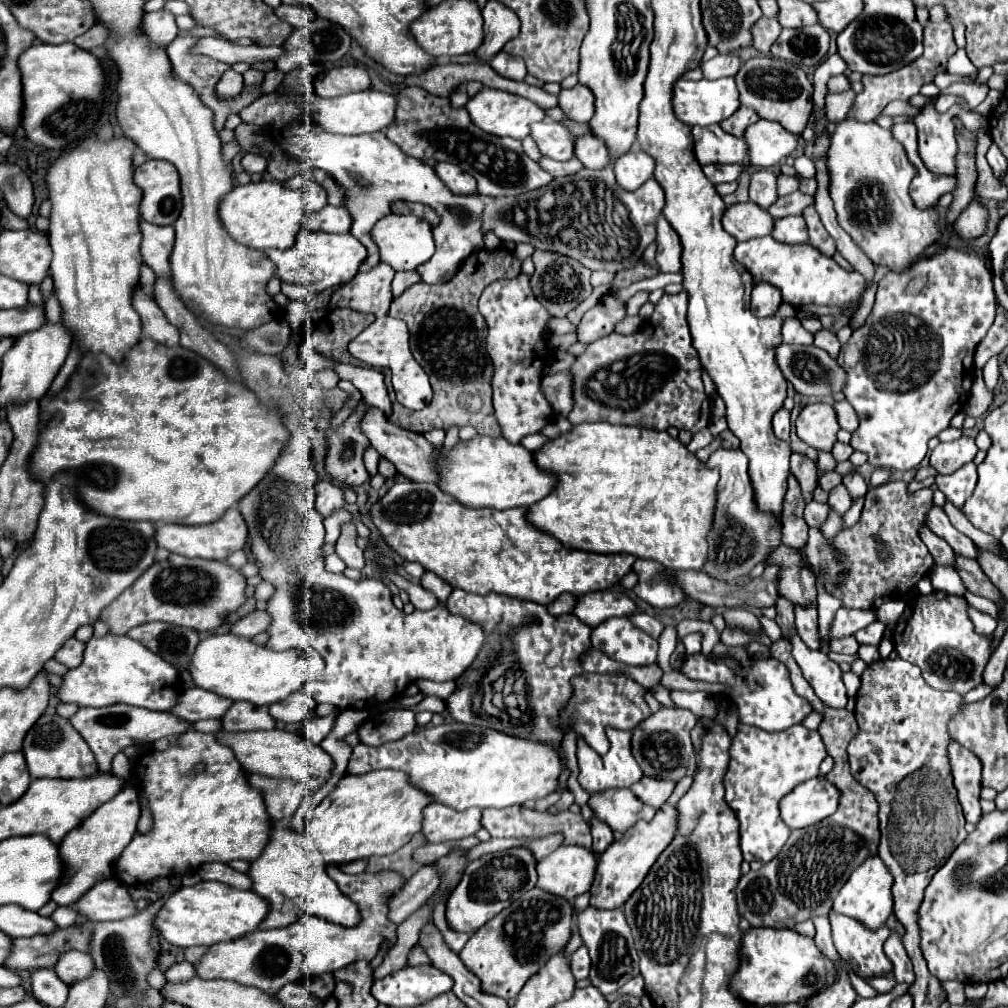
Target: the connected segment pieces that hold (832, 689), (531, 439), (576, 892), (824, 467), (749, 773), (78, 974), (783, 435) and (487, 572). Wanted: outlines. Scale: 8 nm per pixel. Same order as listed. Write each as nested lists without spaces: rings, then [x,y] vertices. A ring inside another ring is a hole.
[[[797,633],[793,635],[791,645],[793,645],[793,659],[801,667],[803,677],[809,681],[815,695],[829,707],[845,708],[847,693],[839,665],[831,661],[825,653],[811,651],[809,647],[805,647],[805,643]]]
[[[533,433],[533,435],[527,435],[527,439],[521,443],[521,445],[525,445],[529,451],[539,451],[539,449],[543,449],[547,443],[549,443],[551,439],[547,437],[547,435],[543,435],[543,433]]]
[[[559,847],[537,863],[537,887],[573,901],[589,891],[595,863],[595,857],[583,847]]]
[[[819,451],[819,461],[817,461],[817,467],[819,467],[819,471],[821,473],[825,473],[825,471],[833,471],[835,469],[835,459],[833,459],[833,455],[831,453],[825,453],[825,451]]]
[[[743,723],[737,725],[737,735],[733,737],[733,745],[731,745],[731,763],[725,775],[725,801],[735,811],[741,823],[741,831],[739,831],[741,833],[741,853],[745,861],[769,863],[779,853],[779,849],[785,845],[791,833],[789,827],[785,827],[785,823],[779,817],[779,799],[787,795],[789,791],[793,791],[793,787],[797,787],[799,783],[805,783],[817,777],[819,765],[825,757],[827,753],[825,753],[821,735],[817,731],[805,729],[803,725],[793,725],[779,733],[765,733],[757,727],[749,727]]]
[[[65,951],[65,955],[61,955],[61,959],[55,965],[55,973],[59,975],[61,981],[71,985],[71,983],[77,983],[77,981],[89,977],[93,967],[95,965],[93,965],[93,959],[89,957],[89,953]]]
[[[781,407],[773,417],[773,431],[779,439],[785,439],[785,441],[789,441],[789,427],[791,427],[789,417],[791,417],[791,411],[785,407]]]
[[[415,481],[397,483],[387,491],[385,497],[381,497],[373,505],[371,513],[373,513],[373,523],[385,535],[387,543],[403,559],[417,561],[425,569],[447,579],[451,587],[459,587],[477,595],[495,591],[509,597],[547,605],[553,599],[557,599],[561,593],[573,593],[575,597],[579,597],[589,591],[611,589],[627,573],[633,571],[633,563],[637,561],[637,557],[629,553],[601,555],[601,553],[563,547],[553,535],[545,535],[545,531],[537,529],[533,523],[527,521],[527,509],[513,507],[509,511],[497,511],[491,507],[485,509],[463,507],[461,503],[457,503],[457,499],[445,495],[445,491],[439,491],[439,485],[433,483],[415,483]]]

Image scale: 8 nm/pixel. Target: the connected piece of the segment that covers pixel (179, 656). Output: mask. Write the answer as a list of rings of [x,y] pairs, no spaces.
[[[145,623],[133,627],[129,637],[143,643],[149,651],[161,655],[167,663],[177,667],[177,671],[185,671],[189,667],[189,659],[201,641],[197,631],[169,623]]]

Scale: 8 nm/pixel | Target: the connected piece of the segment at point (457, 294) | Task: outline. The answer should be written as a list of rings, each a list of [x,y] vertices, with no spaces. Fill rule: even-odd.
[[[481,249],[469,255],[463,265],[459,267],[457,275],[443,285],[427,285],[427,283],[417,283],[417,287],[409,287],[403,291],[397,299],[391,303],[391,315],[397,319],[403,319],[409,325],[411,331],[411,349],[419,361],[419,365],[427,371],[431,377],[431,387],[433,387],[433,401],[425,411],[409,411],[407,407],[401,407],[397,401],[393,401],[393,415],[391,421],[397,427],[405,427],[415,433],[425,433],[431,429],[443,429],[447,431],[449,427],[465,427],[471,425],[477,429],[479,435],[489,435],[489,437],[501,437],[501,427],[497,423],[497,417],[493,415],[493,401],[491,401],[491,379],[493,379],[493,361],[489,359],[489,353],[485,351],[485,319],[477,309],[477,299],[481,291],[499,275],[517,275],[521,269],[521,261],[513,255],[513,251],[507,249]],[[411,289],[417,289],[417,297],[411,295]]]

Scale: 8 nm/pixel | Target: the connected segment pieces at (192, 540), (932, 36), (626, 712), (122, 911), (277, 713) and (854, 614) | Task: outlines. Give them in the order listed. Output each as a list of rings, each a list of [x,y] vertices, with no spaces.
[[[231,507],[219,521],[209,525],[177,525],[177,523],[157,523],[157,545],[169,549],[171,553],[201,559],[227,559],[233,551],[239,551],[247,543],[247,523],[239,509]]]
[[[929,21],[925,25],[925,35],[923,35],[923,55],[921,59],[909,63],[909,67],[901,67],[899,71],[891,71],[889,75],[863,75],[861,83],[863,83],[863,91],[855,97],[855,103],[853,107],[849,109],[847,117],[849,119],[857,119],[857,121],[863,121],[863,123],[869,123],[869,121],[875,121],[881,111],[885,109],[885,105],[893,99],[903,99],[907,101],[911,95],[917,95],[919,89],[925,85],[925,83],[931,83],[933,77],[937,73],[943,73],[947,71],[947,59],[957,51],[957,45],[953,41],[953,27],[949,21],[941,21],[941,23],[933,23]]]
[[[577,675],[573,677],[573,695],[561,707],[559,731],[563,735],[567,731],[573,731],[579,739],[585,739],[585,743],[593,751],[605,755],[609,751],[609,739],[605,735],[607,727],[619,731],[633,731],[637,723],[645,721],[651,715],[645,695],[645,687],[639,687],[639,683],[633,683],[633,679],[625,679],[625,675]]]
[[[115,877],[91,887],[91,891],[87,891],[73,907],[91,921],[115,921],[139,913],[135,901],[127,893],[125,883]]]
[[[297,691],[289,695],[285,701],[269,705],[269,713],[273,719],[283,723],[303,723],[315,711],[315,701],[305,691]]]
[[[841,607],[831,625],[830,636],[841,638],[853,635],[857,629],[861,629],[873,621],[875,621],[875,611],[849,611],[849,609]]]

